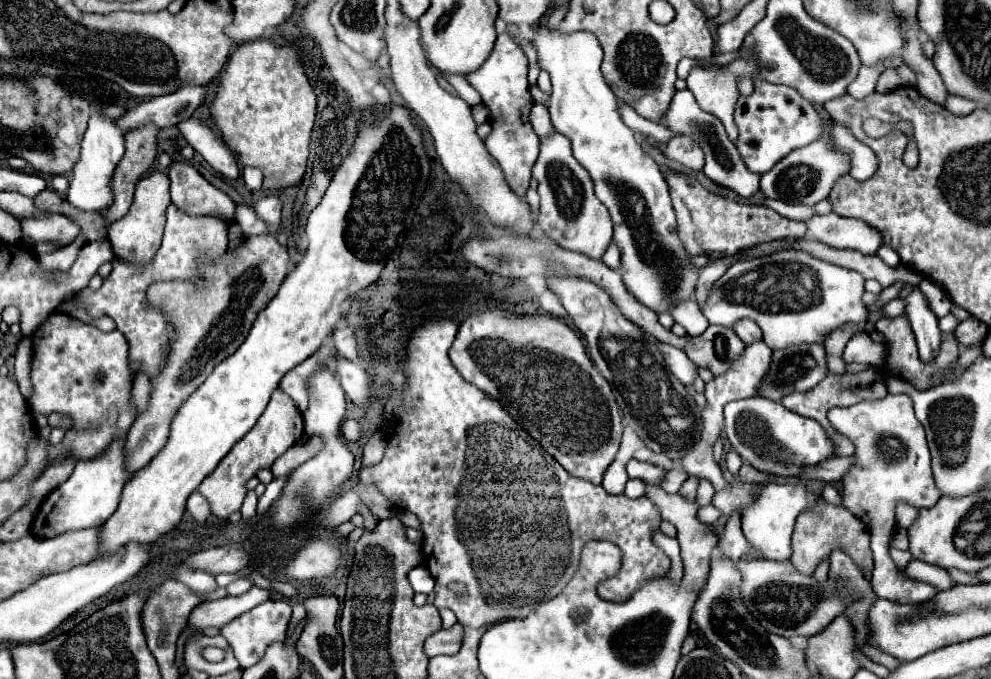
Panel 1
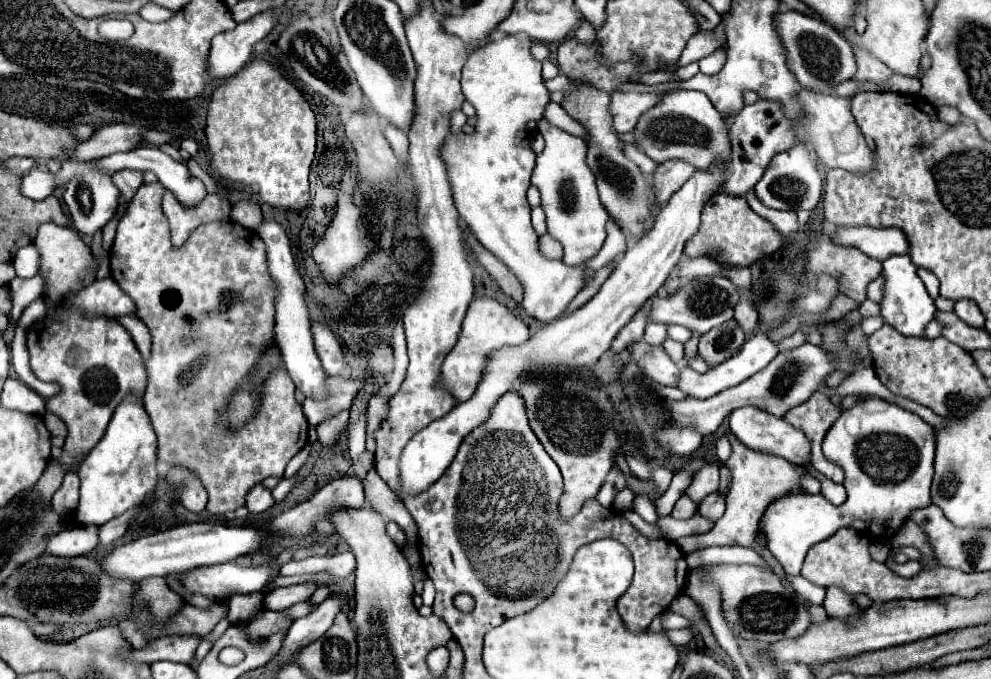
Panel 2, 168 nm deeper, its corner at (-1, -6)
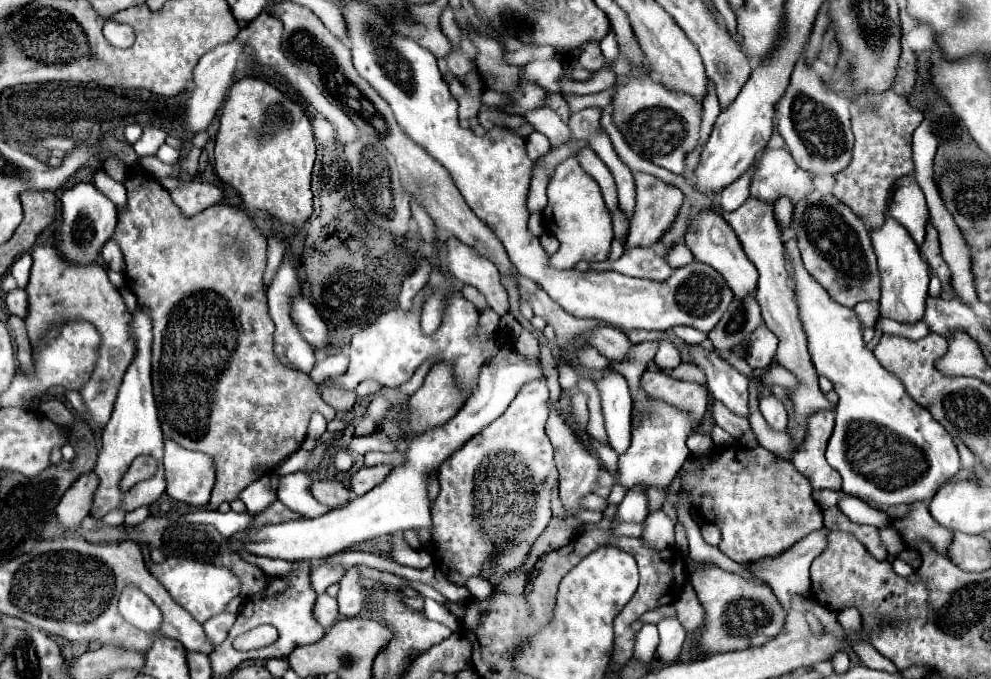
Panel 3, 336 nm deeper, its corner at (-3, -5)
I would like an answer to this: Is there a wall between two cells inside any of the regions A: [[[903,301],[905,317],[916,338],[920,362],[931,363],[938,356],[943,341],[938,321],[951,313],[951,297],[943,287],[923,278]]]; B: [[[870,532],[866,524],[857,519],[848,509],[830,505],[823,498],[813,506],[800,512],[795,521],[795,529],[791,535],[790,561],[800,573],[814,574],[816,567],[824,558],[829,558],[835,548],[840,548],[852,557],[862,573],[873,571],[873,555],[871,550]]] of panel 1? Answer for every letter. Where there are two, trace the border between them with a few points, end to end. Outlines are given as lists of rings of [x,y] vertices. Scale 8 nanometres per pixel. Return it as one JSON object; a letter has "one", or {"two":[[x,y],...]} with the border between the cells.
{"A":{"two":[[918,286],[928,308],[938,320]]},"B":"one"}

